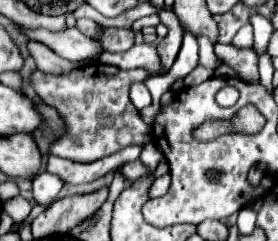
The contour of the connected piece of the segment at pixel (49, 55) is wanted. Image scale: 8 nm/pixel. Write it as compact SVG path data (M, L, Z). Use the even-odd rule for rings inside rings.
M28 41L28 51L34 57L36 67L44 73L68 73L68 71L80 69L80 67L86 67L84 61L80 61L80 65L76 65L72 61L64 61L54 51L50 51L48 47L44 47L42 43L36 43L36 41Z

